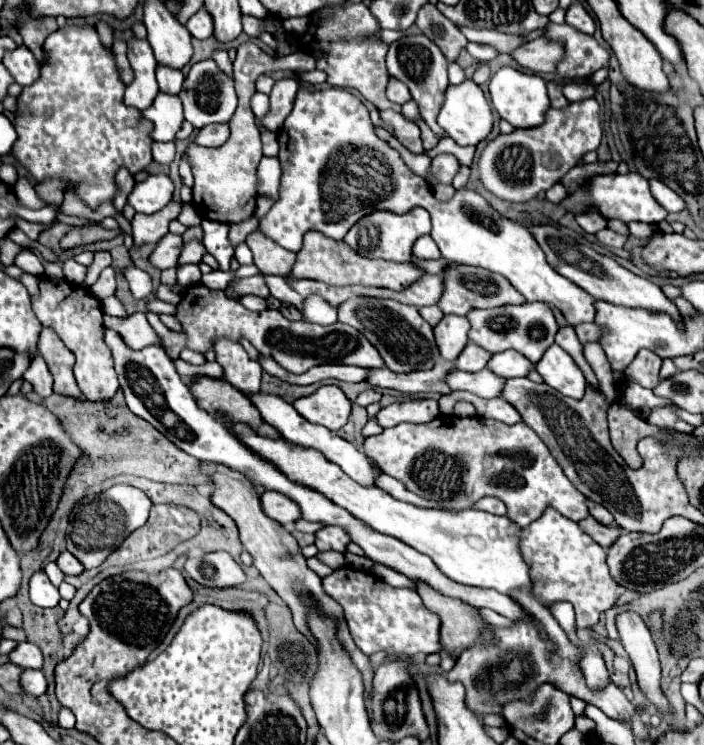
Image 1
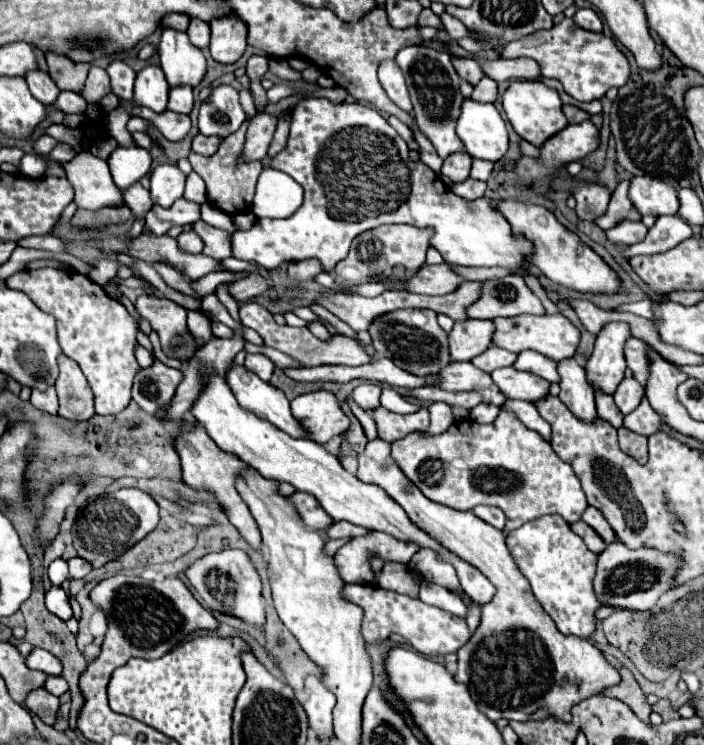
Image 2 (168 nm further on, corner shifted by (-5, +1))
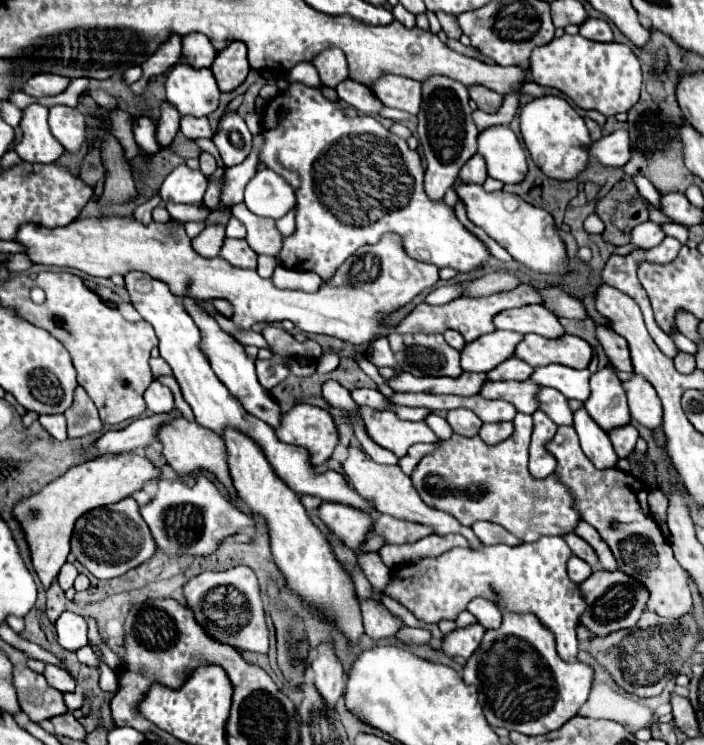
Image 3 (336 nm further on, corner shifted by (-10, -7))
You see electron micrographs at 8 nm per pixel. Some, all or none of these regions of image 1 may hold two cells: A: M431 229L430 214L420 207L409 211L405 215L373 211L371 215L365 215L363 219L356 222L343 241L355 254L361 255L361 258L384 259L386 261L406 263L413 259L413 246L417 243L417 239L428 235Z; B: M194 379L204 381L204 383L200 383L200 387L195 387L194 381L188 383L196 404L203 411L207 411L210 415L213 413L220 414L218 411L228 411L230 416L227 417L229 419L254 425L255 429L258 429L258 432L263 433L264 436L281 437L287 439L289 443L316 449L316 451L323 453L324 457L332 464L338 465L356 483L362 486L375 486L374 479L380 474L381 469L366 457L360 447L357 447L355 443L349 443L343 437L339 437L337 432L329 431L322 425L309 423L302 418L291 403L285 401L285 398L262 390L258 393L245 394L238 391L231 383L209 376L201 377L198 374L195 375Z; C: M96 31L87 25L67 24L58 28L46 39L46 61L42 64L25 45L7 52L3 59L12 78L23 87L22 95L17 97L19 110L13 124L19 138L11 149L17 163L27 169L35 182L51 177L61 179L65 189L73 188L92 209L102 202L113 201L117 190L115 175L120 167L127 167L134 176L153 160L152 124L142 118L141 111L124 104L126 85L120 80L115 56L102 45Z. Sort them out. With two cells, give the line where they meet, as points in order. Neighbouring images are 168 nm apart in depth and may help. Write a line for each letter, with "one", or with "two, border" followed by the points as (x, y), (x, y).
A: one
B: two, border (246, 394), (245, 396), (255, 408), (260, 418), (269, 424), (279, 436)
C: two, border (40, 64), (39, 76), (34, 82), (23, 88)

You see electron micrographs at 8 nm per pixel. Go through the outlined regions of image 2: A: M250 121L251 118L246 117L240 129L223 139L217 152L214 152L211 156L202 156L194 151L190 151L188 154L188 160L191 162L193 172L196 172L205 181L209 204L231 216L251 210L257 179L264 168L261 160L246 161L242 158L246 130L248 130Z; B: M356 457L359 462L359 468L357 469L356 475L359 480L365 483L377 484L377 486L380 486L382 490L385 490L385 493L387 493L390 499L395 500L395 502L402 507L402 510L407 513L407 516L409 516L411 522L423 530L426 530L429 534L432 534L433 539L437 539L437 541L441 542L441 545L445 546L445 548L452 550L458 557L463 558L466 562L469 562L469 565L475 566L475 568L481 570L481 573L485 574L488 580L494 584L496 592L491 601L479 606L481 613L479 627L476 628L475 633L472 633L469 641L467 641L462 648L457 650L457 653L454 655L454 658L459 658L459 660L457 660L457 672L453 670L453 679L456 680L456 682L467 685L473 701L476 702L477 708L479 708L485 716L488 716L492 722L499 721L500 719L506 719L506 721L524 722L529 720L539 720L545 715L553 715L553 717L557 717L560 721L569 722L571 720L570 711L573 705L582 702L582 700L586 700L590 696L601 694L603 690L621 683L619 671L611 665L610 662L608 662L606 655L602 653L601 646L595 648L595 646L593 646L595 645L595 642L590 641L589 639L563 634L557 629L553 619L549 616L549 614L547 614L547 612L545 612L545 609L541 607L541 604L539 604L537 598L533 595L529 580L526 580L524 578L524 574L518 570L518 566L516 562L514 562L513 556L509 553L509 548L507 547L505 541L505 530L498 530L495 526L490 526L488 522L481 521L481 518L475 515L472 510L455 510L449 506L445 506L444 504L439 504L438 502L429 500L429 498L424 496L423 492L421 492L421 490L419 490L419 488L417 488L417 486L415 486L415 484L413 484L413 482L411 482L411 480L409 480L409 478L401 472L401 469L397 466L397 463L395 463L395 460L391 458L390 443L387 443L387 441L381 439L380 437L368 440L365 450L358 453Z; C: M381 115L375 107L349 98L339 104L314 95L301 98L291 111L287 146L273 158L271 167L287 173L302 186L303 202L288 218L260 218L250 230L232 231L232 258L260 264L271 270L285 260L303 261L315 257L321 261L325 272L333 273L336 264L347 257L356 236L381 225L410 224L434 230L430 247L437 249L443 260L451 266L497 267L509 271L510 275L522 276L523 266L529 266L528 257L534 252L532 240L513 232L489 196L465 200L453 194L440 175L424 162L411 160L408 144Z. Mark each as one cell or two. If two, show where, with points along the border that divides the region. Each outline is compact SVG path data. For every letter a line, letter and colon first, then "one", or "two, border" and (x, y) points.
A: one
B: one
C: one

